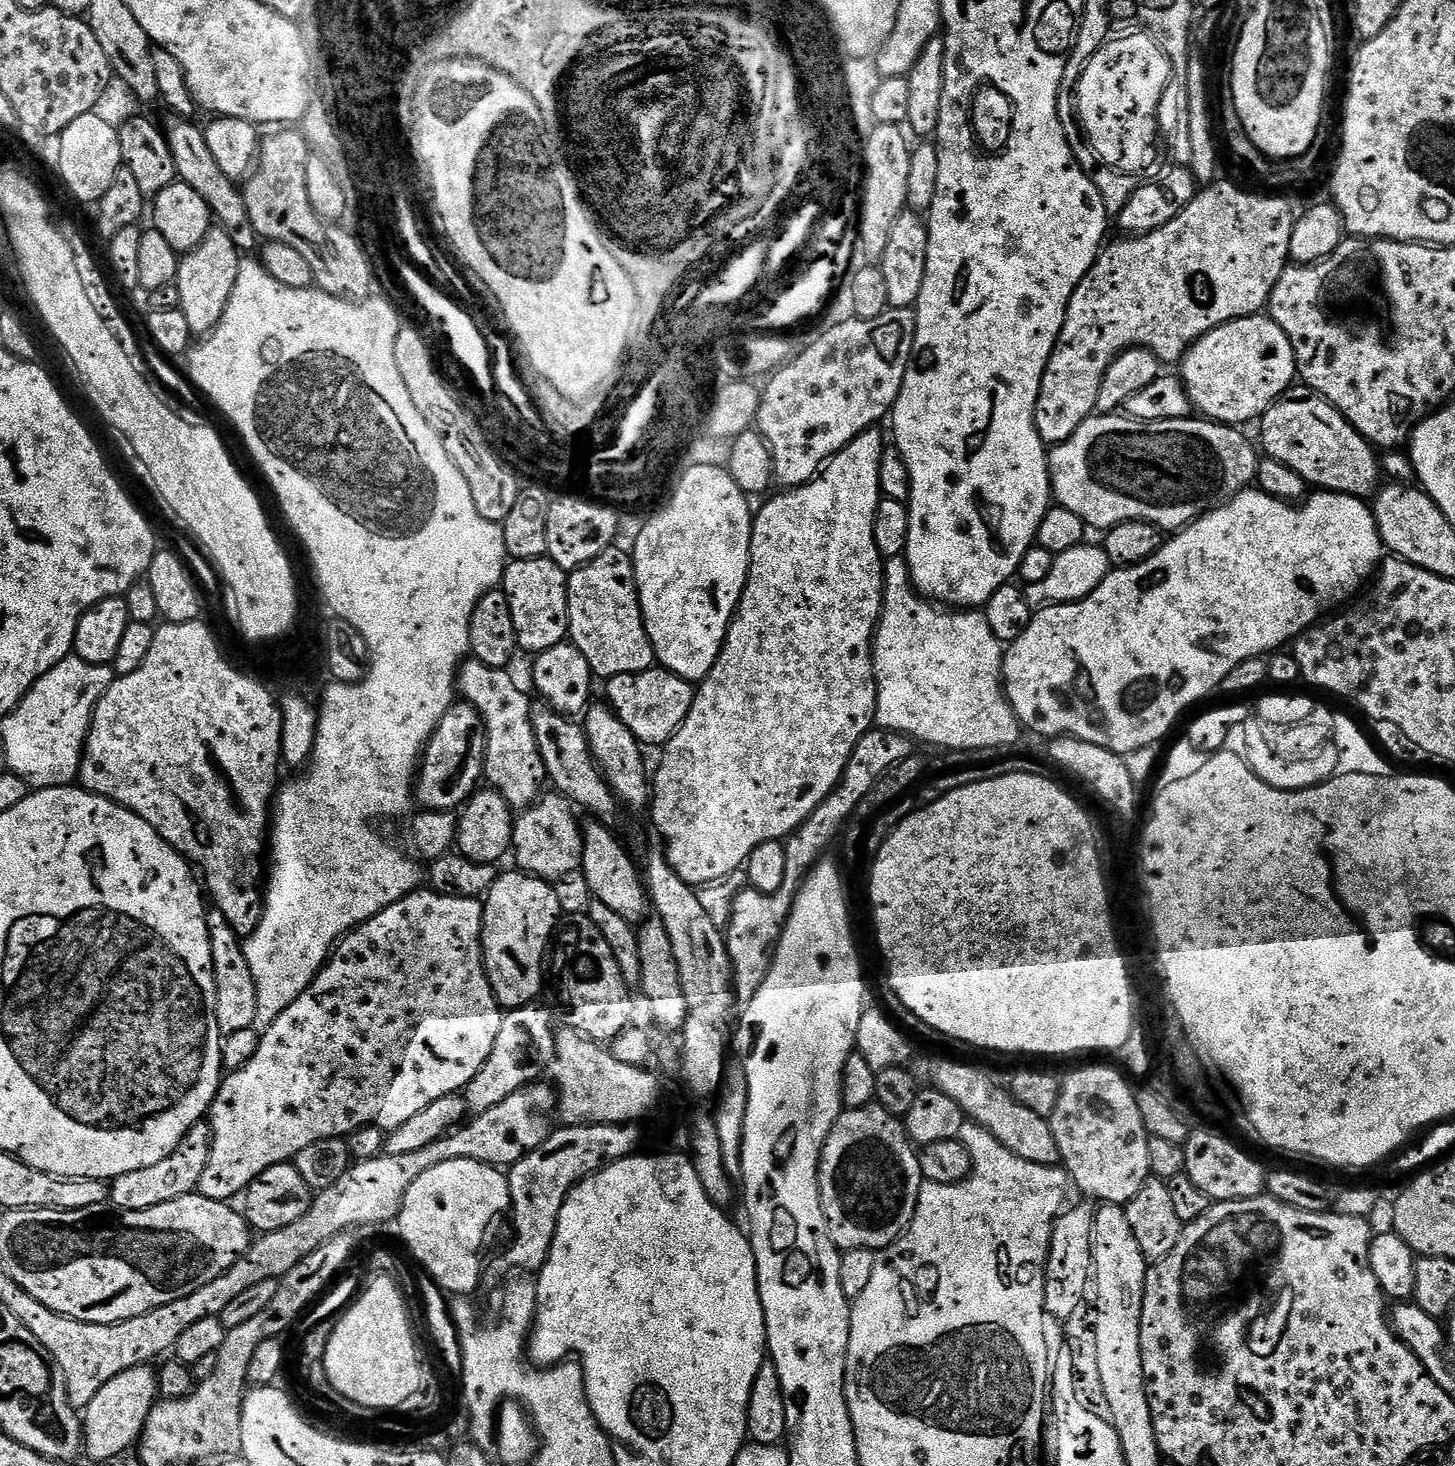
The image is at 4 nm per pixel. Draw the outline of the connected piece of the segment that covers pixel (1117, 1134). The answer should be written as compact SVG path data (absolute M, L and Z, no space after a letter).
M1080 1068L1063 1077L1058 1106L1050 1117L1054 1140L1058 1142L1062 1167L1068 1173L1074 1188L1085 1192L1101 1205L1126 1205L1150 1178L1150 1150L1148 1131L1138 1110L1136 1092L1112 1068Z

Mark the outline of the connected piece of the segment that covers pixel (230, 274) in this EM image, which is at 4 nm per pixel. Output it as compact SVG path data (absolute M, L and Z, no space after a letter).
M219 226L210 229L199 246L181 259L174 289L180 295L178 307L182 314L186 314L186 322L193 337L203 338L210 335L222 322L222 314L230 302L234 282L238 278L241 259L242 253L234 238L230 238L228 231Z

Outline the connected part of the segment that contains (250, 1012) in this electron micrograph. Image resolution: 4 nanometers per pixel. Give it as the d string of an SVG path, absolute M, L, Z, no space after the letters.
M215 910L208 912L208 933L210 934L210 950L212 951L212 973L216 979L216 1017L221 1037L227 1038L240 1030L253 1027L256 1023L258 998L254 986L254 974L250 974L250 966L246 962L244 945L241 937Z

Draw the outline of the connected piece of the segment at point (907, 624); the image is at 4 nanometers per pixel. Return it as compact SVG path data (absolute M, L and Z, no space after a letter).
M894 556L884 560L884 604L880 607L880 622L876 625L876 635L872 641L872 673L876 675L876 715L875 723L889 732L902 732L913 741L933 744L936 748L953 748L956 752L976 752L979 748L1008 748L1020 738L1016 735L1018 721L1008 697L1002 687L1002 642L990 630L980 610L949 610L917 592L908 575L908 562L904 556Z

